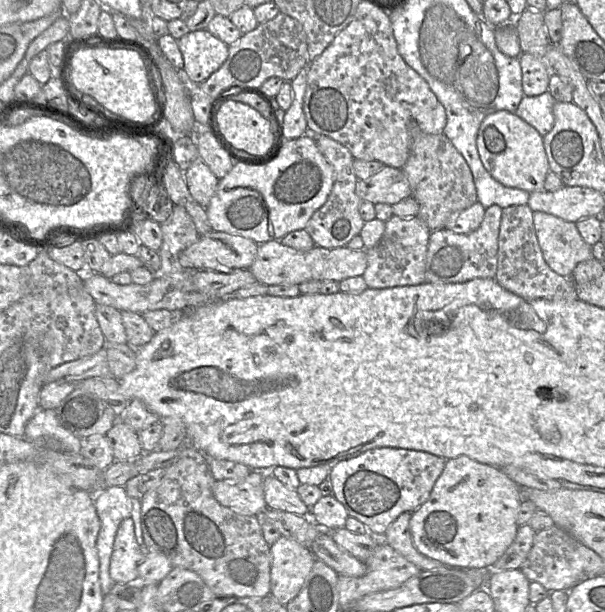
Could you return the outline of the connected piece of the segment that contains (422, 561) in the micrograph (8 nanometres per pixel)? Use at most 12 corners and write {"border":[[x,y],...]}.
{"border":[[411,512],[387,529],[384,541],[420,570],[450,567],[418,551]]}

